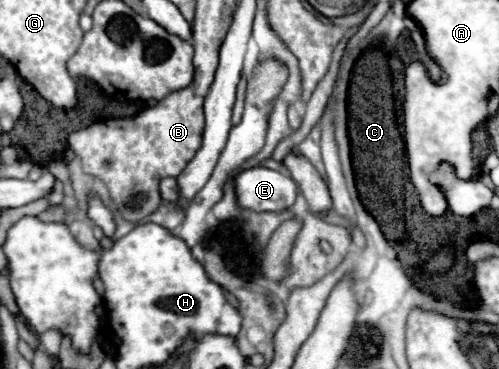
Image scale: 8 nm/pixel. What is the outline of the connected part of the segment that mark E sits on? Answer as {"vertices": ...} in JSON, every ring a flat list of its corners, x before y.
{"vertices":[[250,168,234,178,236,202,244,210,282,212,296,200,296,182,270,168]]}

